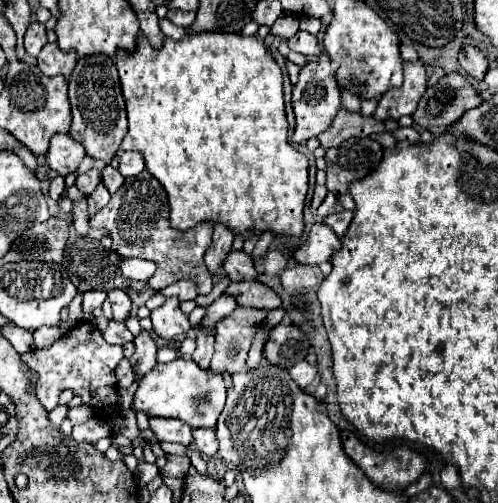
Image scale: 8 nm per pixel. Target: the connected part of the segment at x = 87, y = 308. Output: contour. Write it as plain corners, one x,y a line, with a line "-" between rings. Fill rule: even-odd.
88,290
88,292
82,294
82,298
84,298
84,314
86,314
84,320
92,320
92,318
88,318
88,314
90,314
94,308
98,308
98,306
104,304
106,292
104,292
104,290

